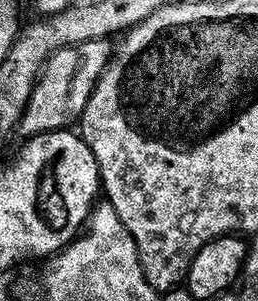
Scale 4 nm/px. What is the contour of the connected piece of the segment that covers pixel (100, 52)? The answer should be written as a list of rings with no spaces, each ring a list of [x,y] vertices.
[[[106,38],[85,40],[76,46],[53,52],[53,56],[49,56],[49,60],[43,63],[43,71],[35,81],[35,87],[29,96],[29,104],[17,127],[18,133],[30,136],[50,130],[65,130],[78,123],[85,104],[89,104],[89,96],[97,80],[111,61],[112,53],[112,43]]]

